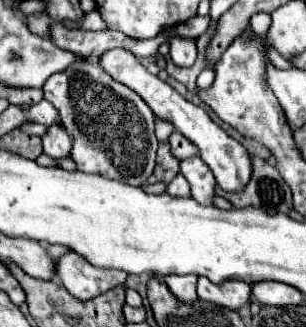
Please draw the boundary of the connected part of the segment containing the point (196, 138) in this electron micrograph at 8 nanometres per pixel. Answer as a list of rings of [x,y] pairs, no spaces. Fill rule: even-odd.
[[[125,49],[105,51],[101,55],[99,63],[111,75],[111,79],[115,79],[115,81],[127,85],[129,89],[133,89],[151,107],[151,111],[155,113],[157,119],[169,121],[181,135],[185,135],[199,149],[201,159],[209,165],[209,169],[213,171],[213,175],[217,179],[217,185],[223,191],[241,191],[247,185],[247,181],[251,177],[251,159],[249,159],[245,147],[239,141],[235,141],[233,137],[229,137],[215,121],[211,121],[211,117],[207,115],[207,111],[203,107],[197,107],[197,105],[185,101],[165,81],[161,81],[159,77],[151,75],[141,65],[141,61],[133,53],[125,51]]]

